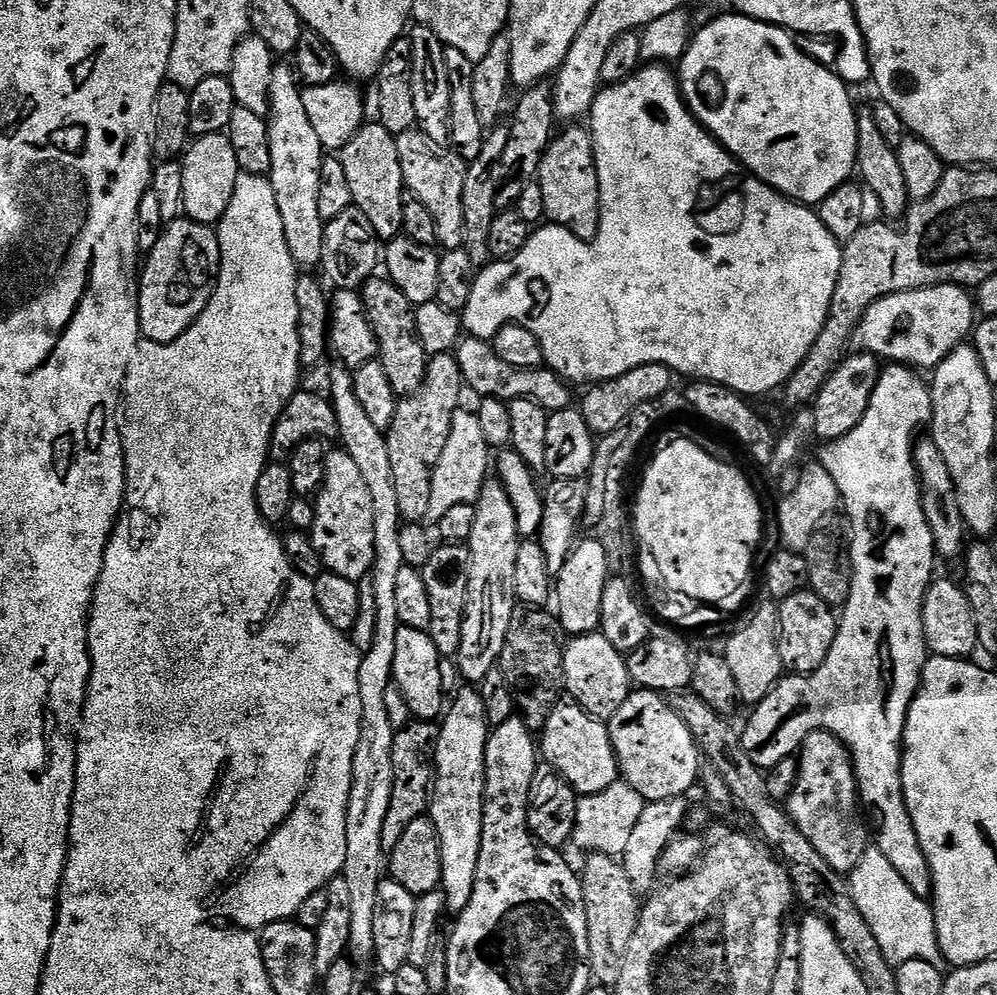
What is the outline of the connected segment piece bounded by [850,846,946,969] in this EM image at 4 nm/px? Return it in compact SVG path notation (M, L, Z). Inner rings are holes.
M869 846L862 854L858 866L850 874L850 887L862 918L866 918L870 930L874 930L874 938L878 938L878 946L882 946L882 954L893 966L899 966L911 960L921 960L930 962L930 966L935 968L943 969L945 967L946 961L936 933L936 914L933 905L931 903L928 905L929 901L925 897L914 894L914 890L906 886L902 874L898 874L898 870L890 866L890 858L882 854L879 846Z

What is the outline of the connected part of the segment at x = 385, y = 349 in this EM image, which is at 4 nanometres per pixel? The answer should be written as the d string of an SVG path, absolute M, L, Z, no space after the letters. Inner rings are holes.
M373 274L359 293L366 306L366 318L370 318L370 326L380 347L380 365L382 370L386 370L386 378L390 378L390 386L394 386L394 394L398 398L413 396L424 384L430 359L422 346L422 338L418 338L414 305L402 290L398 290L398 286L380 274Z

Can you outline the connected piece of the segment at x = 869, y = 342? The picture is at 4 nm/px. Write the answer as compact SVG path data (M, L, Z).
M959 284L915 288L874 302L874 306L862 314L850 348L852 352L878 356L884 362L911 366L916 370L931 370L939 366L946 354L969 339L977 320L978 308L969 289Z

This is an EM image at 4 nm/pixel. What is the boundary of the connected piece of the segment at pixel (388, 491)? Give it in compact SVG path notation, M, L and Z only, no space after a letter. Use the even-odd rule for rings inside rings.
M336 366L336 369L328 376L328 384L332 387L330 399L338 422L338 440L344 443L341 444L343 451L348 452L350 458L354 458L358 471L362 473L362 478L366 481L366 490L370 490L370 502L374 502L374 562L370 579L374 586L374 603L378 606L378 627L374 629L374 646L370 646L370 650L361 655L358 670L358 694L362 698L362 726L360 727L358 750L354 750L352 789L346 810L346 862L342 873L350 890L350 938L348 939L347 955L355 960L357 965L364 966L364 964L371 965L376 955L374 950L374 902L378 902L378 886L386 876L386 853L382 846L382 825L386 822L386 810L390 810L390 794L394 790L392 751L397 733L397 729L390 726L390 713L386 710L386 690L393 687L394 684L392 679L394 645L398 638L398 630L402 626L398 618L396 603L394 603L396 579L406 565L398 542L402 521L398 510L398 494L394 494L394 478L390 474L390 450L387 435L380 432L378 426L373 426L370 423L370 417L362 411L362 405L358 403L358 394L354 394L354 382L349 369Z

